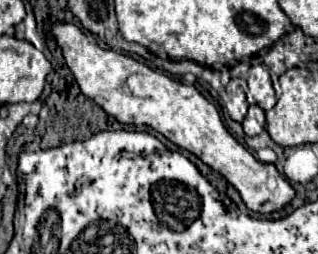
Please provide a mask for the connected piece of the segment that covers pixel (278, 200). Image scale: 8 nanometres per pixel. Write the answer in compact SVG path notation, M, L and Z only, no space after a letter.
M56 21L52 35L60 45L66 65L72 71L82 93L94 99L108 115L124 125L146 125L162 133L180 149L196 155L210 169L218 171L242 197L244 205L256 213L272 213L292 201L294 189L278 173L272 163L260 163L244 149L224 127L218 109L198 93L194 85L184 85L168 75L146 67L132 57L102 49L96 41L90 41L82 29L72 23Z

